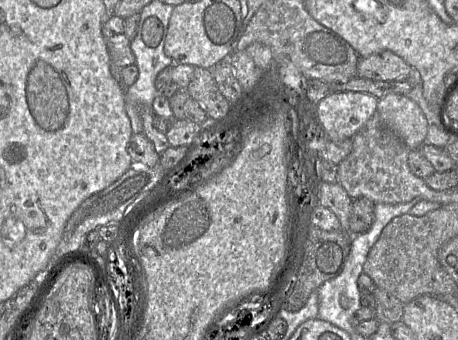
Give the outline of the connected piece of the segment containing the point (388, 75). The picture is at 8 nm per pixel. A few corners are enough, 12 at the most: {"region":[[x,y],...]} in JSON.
{"region":[[385,50],[360,58],[357,76],[403,81],[412,67]]}

